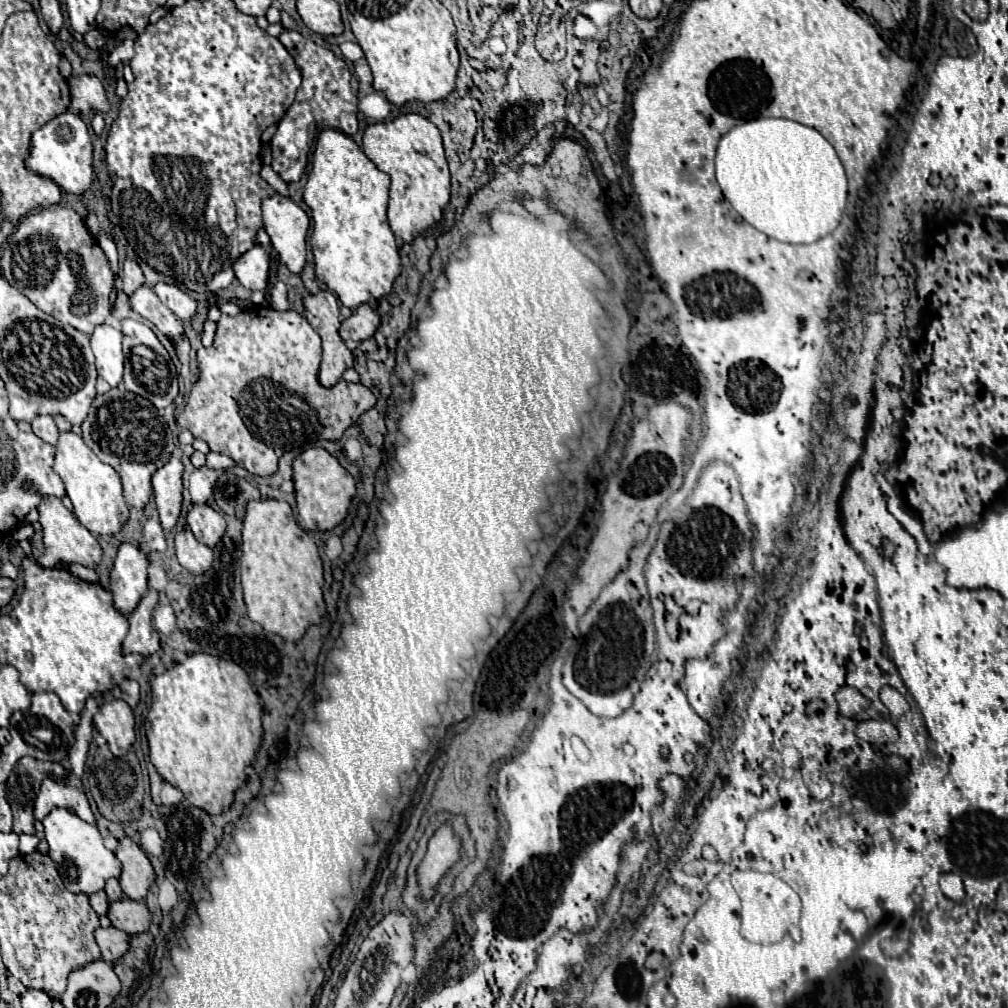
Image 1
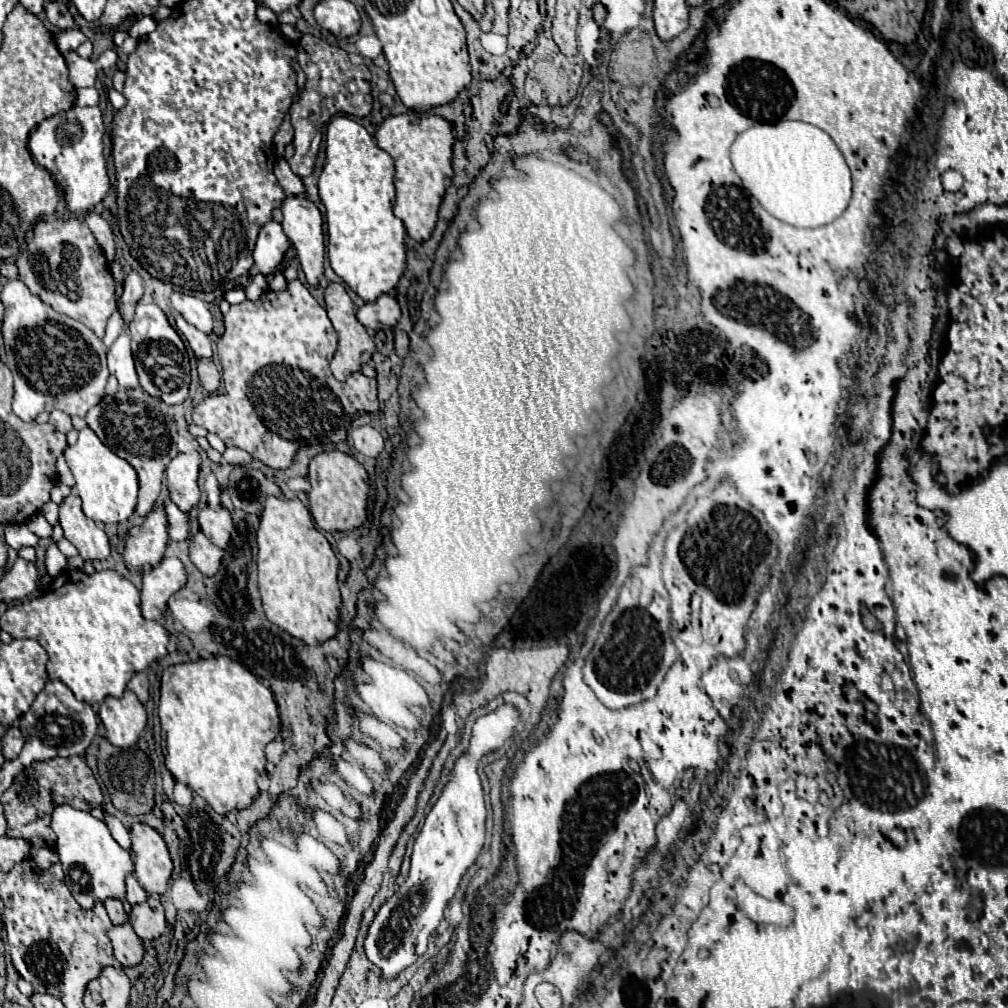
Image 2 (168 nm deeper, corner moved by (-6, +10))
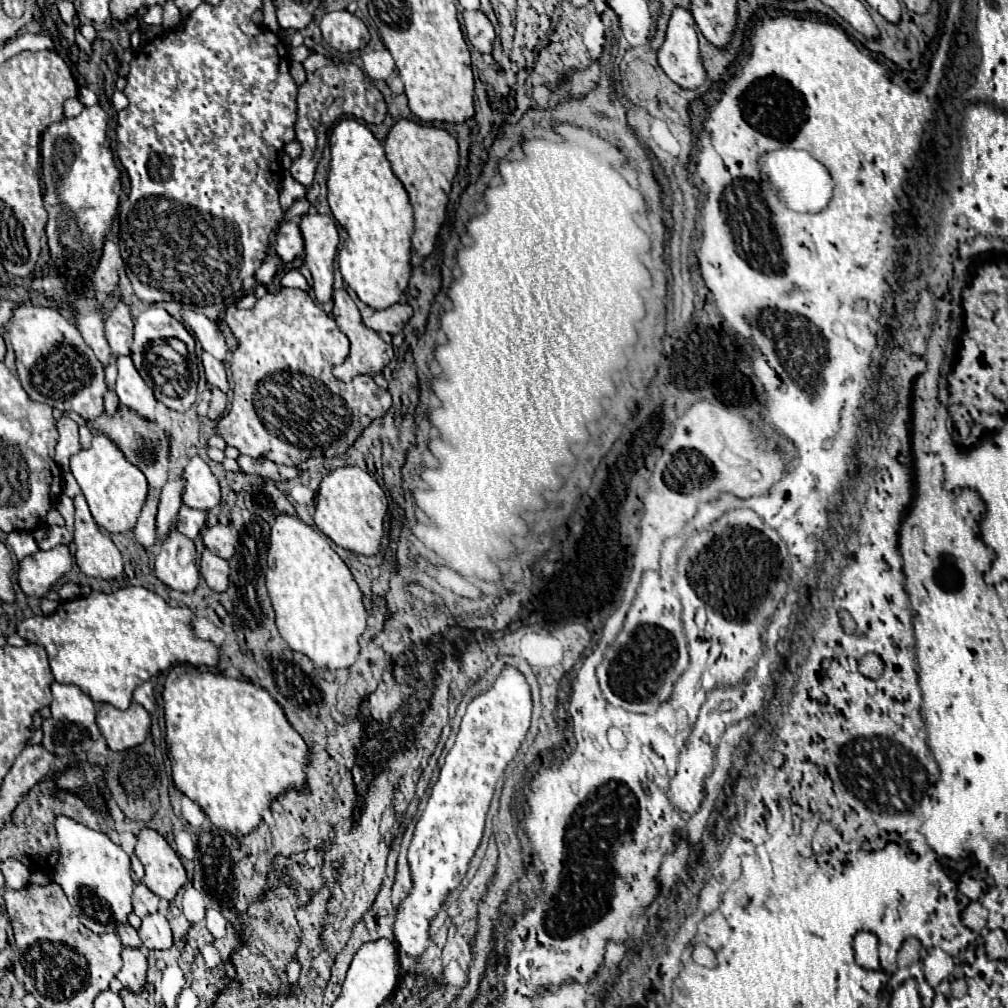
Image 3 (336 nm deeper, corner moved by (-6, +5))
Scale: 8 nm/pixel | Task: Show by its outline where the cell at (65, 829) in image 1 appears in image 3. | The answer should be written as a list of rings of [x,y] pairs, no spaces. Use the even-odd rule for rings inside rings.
[[[57,816],[55,830],[61,852],[53,872],[53,882],[57,882],[63,888],[73,906],[73,912],[91,932],[115,932],[115,926],[119,922],[127,922],[127,916],[133,912],[131,894],[135,884],[129,876],[129,854],[125,854],[119,844],[111,842],[107,834],[95,832],[67,816]]]

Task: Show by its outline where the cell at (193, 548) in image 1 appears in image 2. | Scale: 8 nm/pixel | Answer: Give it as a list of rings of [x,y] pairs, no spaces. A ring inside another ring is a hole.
[[[197,531],[189,537],[189,557],[203,575],[211,577],[217,573],[221,565],[223,549],[213,545],[201,531]]]

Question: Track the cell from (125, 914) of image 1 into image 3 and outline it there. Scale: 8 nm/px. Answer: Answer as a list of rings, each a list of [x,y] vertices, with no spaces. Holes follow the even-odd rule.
[[[149,914],[143,918],[143,926],[139,930],[143,946],[149,950],[165,950],[173,946],[173,934],[169,922],[163,914]]]

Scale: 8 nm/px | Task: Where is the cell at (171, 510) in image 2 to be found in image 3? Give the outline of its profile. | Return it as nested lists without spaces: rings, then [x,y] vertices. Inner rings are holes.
[[[181,506],[177,530],[183,532],[185,536],[189,536],[189,538],[197,538],[201,528],[205,526],[205,520],[207,520],[205,510],[195,510],[195,508],[189,508],[189,506]]]

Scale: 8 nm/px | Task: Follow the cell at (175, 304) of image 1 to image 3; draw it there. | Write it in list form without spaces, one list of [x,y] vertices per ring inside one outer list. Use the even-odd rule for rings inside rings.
[[[183,310],[183,320],[189,324],[189,328],[195,334],[195,338],[199,338],[199,342],[201,342],[205,352],[213,354],[221,362],[227,362],[229,348],[227,348],[225,338],[219,332],[215,322],[211,322],[209,318],[205,318],[203,314],[193,312],[193,310]]]

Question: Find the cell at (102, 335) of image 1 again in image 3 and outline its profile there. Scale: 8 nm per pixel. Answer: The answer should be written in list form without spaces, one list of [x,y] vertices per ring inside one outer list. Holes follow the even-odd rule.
[[[121,356],[117,358],[117,368],[119,368],[119,376],[117,376],[117,396],[119,402],[125,404],[127,408],[135,410],[143,420],[155,420],[155,396],[153,390],[145,384],[145,380],[139,376],[137,368],[133,366],[129,356]]]

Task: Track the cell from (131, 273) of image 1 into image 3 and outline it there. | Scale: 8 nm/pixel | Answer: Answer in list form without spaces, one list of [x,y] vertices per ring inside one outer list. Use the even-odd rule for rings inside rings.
[[[119,302],[105,320],[105,338],[113,356],[127,356],[133,338],[133,318],[129,306]]]

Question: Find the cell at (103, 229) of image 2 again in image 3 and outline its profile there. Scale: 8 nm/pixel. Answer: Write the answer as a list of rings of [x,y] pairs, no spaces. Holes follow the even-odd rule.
[[[107,240],[105,248],[103,248],[103,256],[101,256],[99,266],[95,270],[95,278],[93,278],[95,290],[101,292],[101,294],[115,292],[115,288],[119,284],[119,268],[123,266],[124,261],[117,244]]]

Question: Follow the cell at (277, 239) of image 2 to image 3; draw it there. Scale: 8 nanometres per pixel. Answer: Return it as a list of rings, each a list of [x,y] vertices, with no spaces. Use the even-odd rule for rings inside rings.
[[[287,220],[279,226],[273,252],[283,262],[291,262],[293,258],[303,254],[303,236],[299,234],[299,220]]]

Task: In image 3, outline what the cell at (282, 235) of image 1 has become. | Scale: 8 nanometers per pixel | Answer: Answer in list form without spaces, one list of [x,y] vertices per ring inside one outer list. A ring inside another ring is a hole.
[[[309,212],[301,218],[305,240],[305,266],[313,274],[313,290],[319,304],[333,296],[333,260],[339,246],[339,232],[329,216]]]

